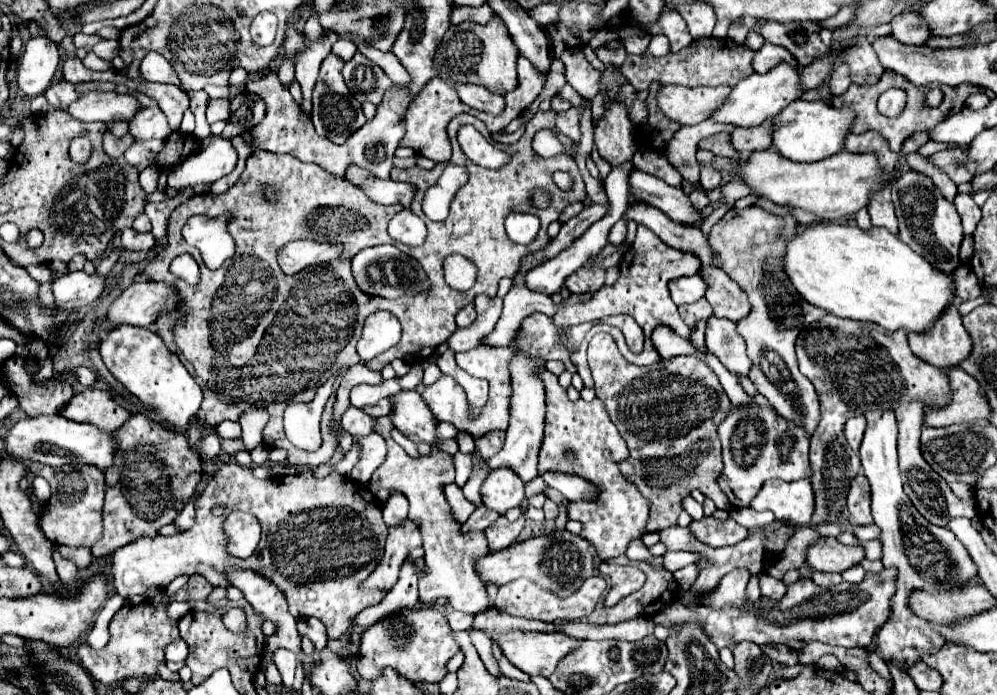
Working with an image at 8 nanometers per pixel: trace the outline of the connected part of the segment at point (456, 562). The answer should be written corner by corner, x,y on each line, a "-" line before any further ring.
379,417
373,425
373,429
387,441
387,459
385,463
373,473
371,477
371,491
377,493
379,489
399,489
403,495
409,499
409,519
419,523
423,531
423,549
425,549
425,565
427,573
419,579
419,601
421,603
433,603
437,597
447,597
449,605
455,611
467,613
467,615
477,615
485,613
491,609
491,601
487,597
487,585
479,577
475,563
489,553
487,549
487,539
483,531
473,531
467,535
461,535
459,529
461,525
453,521
449,513
449,503
445,499
445,485
454,483
455,467
453,467
453,457
447,453
441,453
433,449
429,457
419,457
411,459
403,447
399,447
391,439
391,419
389,417

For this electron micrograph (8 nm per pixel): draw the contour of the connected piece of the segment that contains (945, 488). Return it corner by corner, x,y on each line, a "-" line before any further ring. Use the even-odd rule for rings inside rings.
903,403
895,409
897,425
899,425
899,467
903,475
905,493
909,495
911,503
917,507
917,511
931,521
933,525
945,527
955,517
975,517
975,501
961,501
949,485
943,481
941,475
937,475
921,457
919,449
919,435
921,435
921,423
923,423
923,405
921,403

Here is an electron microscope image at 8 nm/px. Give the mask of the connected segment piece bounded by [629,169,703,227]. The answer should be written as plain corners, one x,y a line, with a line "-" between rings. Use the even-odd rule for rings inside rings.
635,169
629,177
629,189
637,199
661,209
675,223
695,227
703,225
701,211
691,205
689,197
683,193
681,187
671,187
663,183
663,179

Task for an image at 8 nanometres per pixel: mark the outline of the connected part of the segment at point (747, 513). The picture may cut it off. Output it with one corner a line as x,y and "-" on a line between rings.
749,507
747,509
731,509
729,515
731,515
731,519
735,519
739,525
743,525
747,529
751,529
751,527
763,527
763,525
775,521
775,515
771,511
759,513
759,511
753,511

